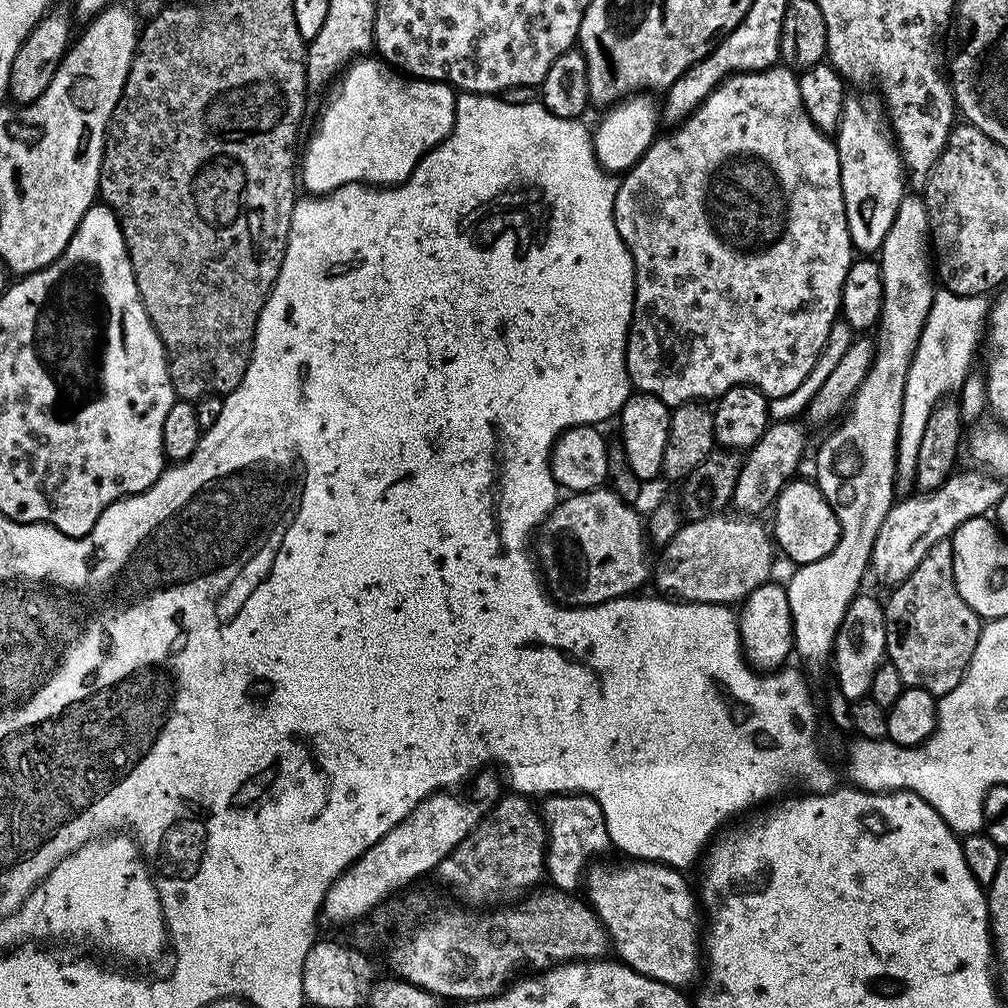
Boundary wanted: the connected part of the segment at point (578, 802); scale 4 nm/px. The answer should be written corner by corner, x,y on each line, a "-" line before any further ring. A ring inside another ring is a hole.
557,794
543,797
538,811
548,831
548,853
544,856
547,879
562,892
575,893
593,861
612,848
600,804
592,796

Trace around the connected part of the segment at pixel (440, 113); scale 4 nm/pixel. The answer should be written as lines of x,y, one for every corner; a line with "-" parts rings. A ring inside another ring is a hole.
357,58
344,69
339,77
338,83
331,89
332,97
328,100
328,105
324,108
324,113
320,116
320,121
316,124
316,133
308,140
308,149
302,152
302,163
298,168
298,176
302,181
302,188
308,194
323,194
333,192
336,188
341,188
347,184
367,184
369,186
395,186
404,184
410,178
410,174
418,166
418,162
431,148
437,148
444,139
452,133
454,118
456,117
456,97
457,89
451,84
446,84
442,80
417,80
401,74
391,64
383,59
368,60
372,58

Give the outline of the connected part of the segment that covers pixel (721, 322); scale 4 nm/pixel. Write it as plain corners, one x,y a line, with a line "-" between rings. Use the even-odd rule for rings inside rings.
787,66
767,68
765,72
742,72
727,77
692,111
669,136
652,141
639,162
623,173
616,186
614,222
623,236
636,267
634,310
628,327
626,366
631,387
649,392
663,404
675,406
693,402
712,402
739,384
753,384
769,401
782,398
814,370
814,362
826,346
830,326
840,316
842,282
854,259
850,230
846,226
846,206
842,198
842,178
838,150
833,137
818,130
802,106
797,73

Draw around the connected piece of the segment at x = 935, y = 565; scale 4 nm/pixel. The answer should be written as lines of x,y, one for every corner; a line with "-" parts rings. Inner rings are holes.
951,539
939,540
918,562
918,566
900,584
891,589
892,597
884,604
886,622
887,659
898,670
902,682
909,688
921,688
934,697
945,696
958,682
962,682
964,672
970,666
974,646
982,627
982,618
958,594
954,578
954,550

